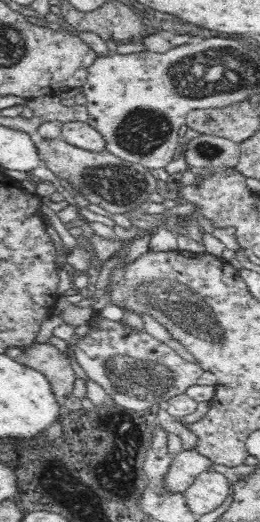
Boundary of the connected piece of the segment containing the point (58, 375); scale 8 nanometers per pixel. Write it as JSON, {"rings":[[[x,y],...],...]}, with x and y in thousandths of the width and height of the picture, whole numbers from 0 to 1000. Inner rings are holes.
{"rings":[[[188,649],[173,657],[127,651],[104,667],[62,692],[131,705],[181,722],[212,759],[254,759],[273,753],[292,716],[254,678],[204,663]]]}

